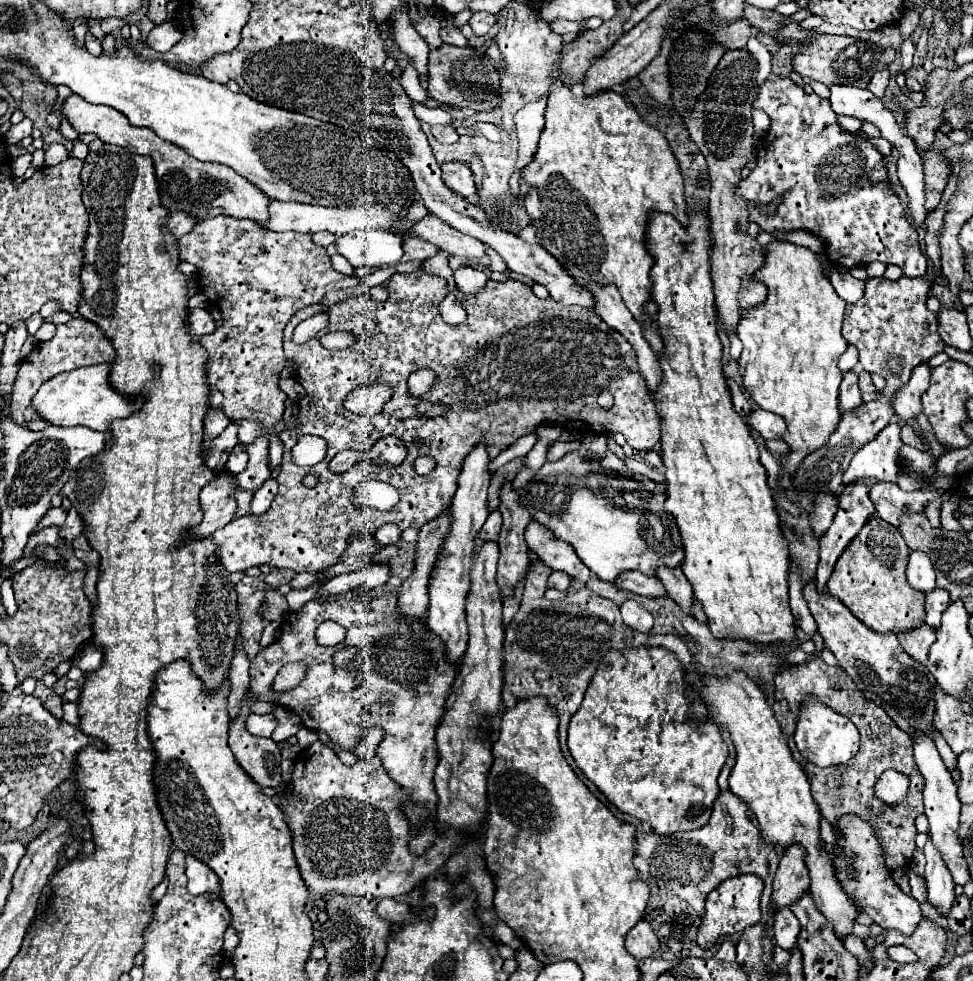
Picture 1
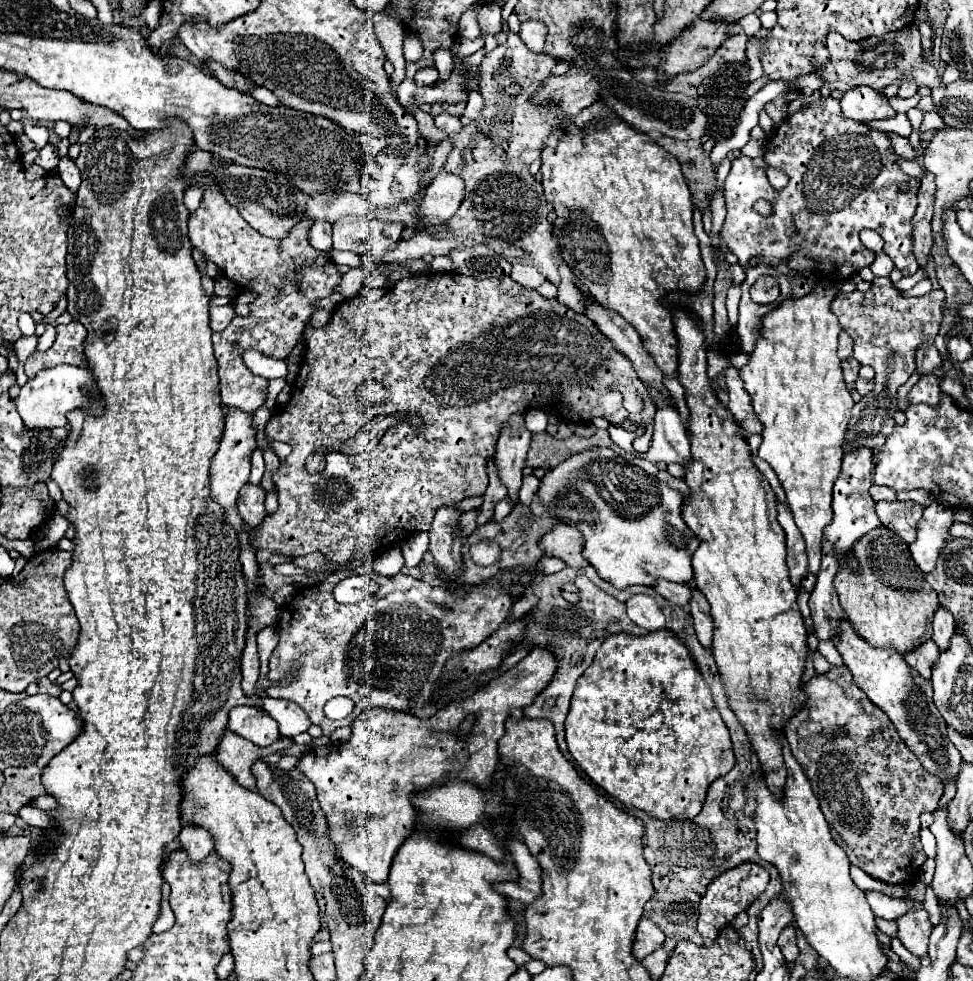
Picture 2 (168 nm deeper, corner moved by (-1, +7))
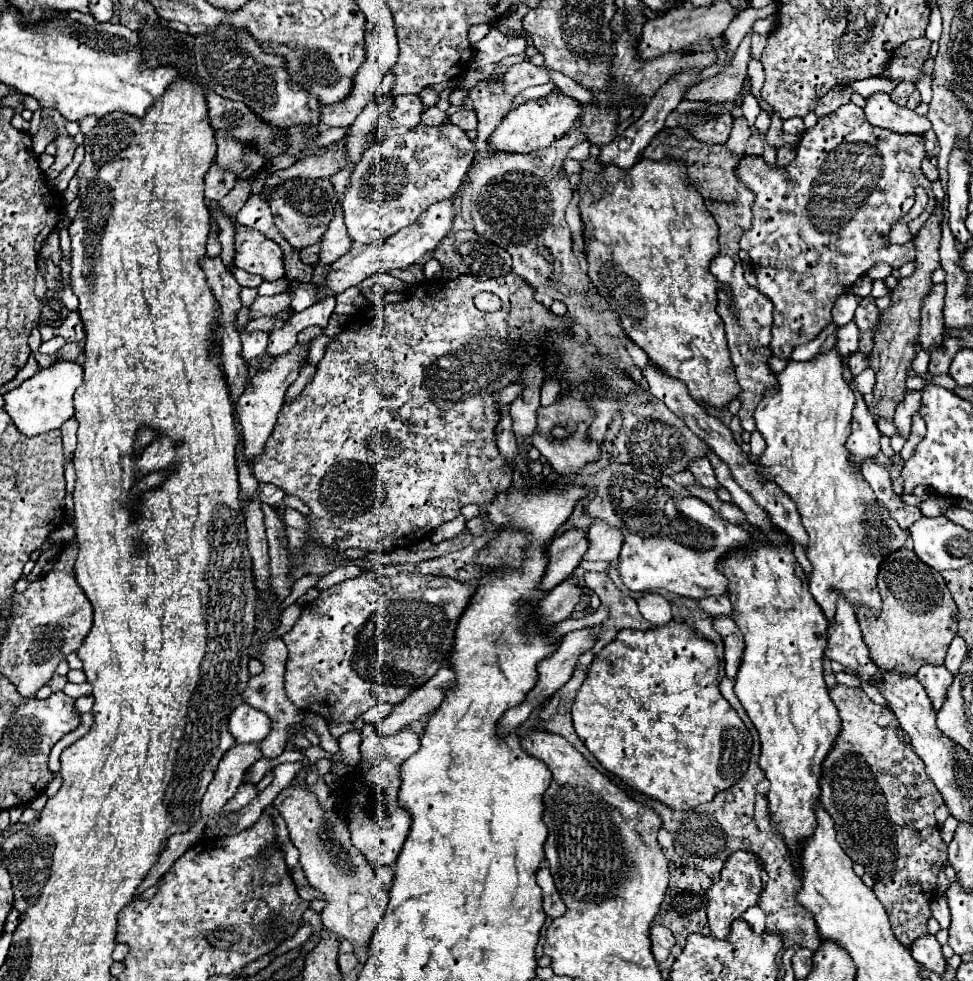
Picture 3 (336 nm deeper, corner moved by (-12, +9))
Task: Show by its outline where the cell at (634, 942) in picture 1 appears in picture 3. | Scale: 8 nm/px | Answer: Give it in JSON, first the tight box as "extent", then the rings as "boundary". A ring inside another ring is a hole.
{"extent":[650,926,676,962],"boundary":[[[652,926],[650,940],[652,940],[652,954],[654,954],[656,962],[664,962],[670,954],[670,948],[676,944],[672,932],[664,926]]]}

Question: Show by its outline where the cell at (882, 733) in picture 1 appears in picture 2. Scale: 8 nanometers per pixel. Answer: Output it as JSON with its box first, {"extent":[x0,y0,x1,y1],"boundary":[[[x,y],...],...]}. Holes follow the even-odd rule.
{"extent":[783,664,943,884],"boundary":[[[845,664],[831,666],[831,670],[825,674],[815,674],[803,686],[803,692],[807,700],[795,712],[795,716],[785,722],[783,732],[793,756],[799,760],[811,782],[811,788],[831,828],[833,840],[847,852],[853,866],[859,866],[873,878],[891,884],[915,882],[915,874],[927,858],[919,842],[919,816],[937,808],[937,802],[943,796],[943,782],[933,778],[933,774],[921,766],[919,758],[905,748],[905,742],[901,742],[901,736],[893,730],[893,724],[889,718],[885,718],[883,710],[873,706],[865,692],[855,686]],[[837,728],[849,730],[849,736],[831,740],[829,736]]]}

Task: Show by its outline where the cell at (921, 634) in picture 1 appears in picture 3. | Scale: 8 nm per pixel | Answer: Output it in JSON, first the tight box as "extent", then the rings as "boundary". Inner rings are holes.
{"extent":[916,666,952,710],"boundary":[[[922,666],[916,678],[924,686],[934,708],[940,710],[948,694],[948,684],[952,684],[952,674],[948,674],[944,666]]]}

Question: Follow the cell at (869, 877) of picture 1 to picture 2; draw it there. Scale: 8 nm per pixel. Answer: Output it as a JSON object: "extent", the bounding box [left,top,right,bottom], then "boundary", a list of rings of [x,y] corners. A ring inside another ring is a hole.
{"extent":[895,908,933,956],"boundary":[[[917,908],[917,910],[911,910],[911,912],[907,912],[895,920],[899,940],[915,956],[927,954],[929,934],[933,930],[933,926],[931,926],[931,922],[927,922],[927,918],[929,918],[927,910]]]}

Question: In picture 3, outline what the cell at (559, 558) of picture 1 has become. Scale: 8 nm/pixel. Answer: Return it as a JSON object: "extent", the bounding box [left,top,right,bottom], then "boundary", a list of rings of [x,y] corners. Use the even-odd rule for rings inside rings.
{"extent":[584,520,624,562],"boundary":[[[596,520],[588,528],[588,540],[590,540],[590,548],[584,560],[606,560],[606,562],[618,560],[620,548],[624,544],[624,536],[620,536],[620,530],[600,520]]]}

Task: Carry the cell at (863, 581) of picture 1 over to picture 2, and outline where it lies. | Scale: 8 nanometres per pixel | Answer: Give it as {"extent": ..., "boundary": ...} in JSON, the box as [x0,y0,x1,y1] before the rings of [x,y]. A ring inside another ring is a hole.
{"extent":[833,526,939,654],"boundary":[[[877,526],[877,530],[855,542],[851,556],[857,562],[857,570],[843,564],[833,584],[857,634],[871,646],[889,646],[901,654],[925,642],[933,634],[931,620],[939,602],[935,590],[925,582],[925,574],[913,562],[909,544],[897,538],[893,530]]]}

